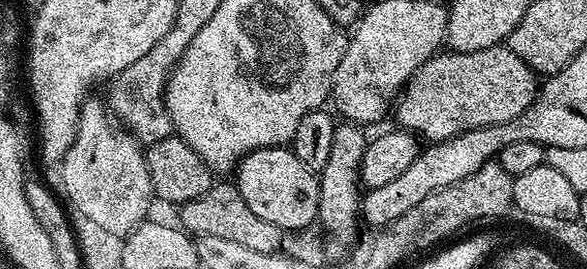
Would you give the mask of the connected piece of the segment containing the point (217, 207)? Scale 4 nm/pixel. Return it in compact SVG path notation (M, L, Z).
M215 183L207 191L207 195L199 195L199 199L191 199L187 204L180 206L180 228L190 235L206 237L207 235L219 235L219 239L231 239L231 243L240 243L242 247L251 247L251 251L263 251L264 253L276 253L282 247L281 237L283 231L275 227L275 223L267 223L267 219L259 219L243 195L239 195L236 184L221 185Z

